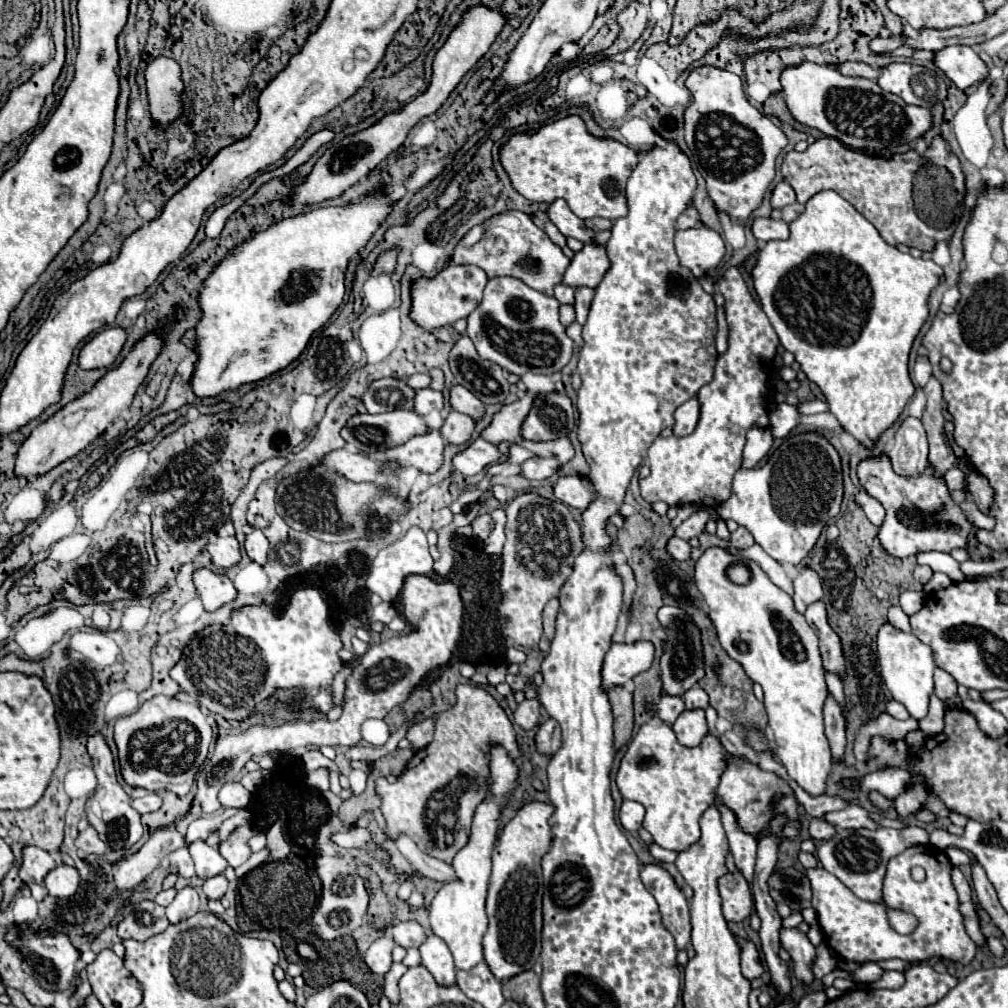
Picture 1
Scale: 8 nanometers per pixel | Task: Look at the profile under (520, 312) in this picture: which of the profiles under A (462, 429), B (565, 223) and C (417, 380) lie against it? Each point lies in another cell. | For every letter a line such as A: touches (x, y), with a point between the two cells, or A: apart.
A: apart
B: apart
C: apart

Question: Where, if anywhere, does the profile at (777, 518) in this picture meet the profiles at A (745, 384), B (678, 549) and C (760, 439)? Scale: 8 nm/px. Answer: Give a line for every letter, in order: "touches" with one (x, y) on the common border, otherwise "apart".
A: touches (731, 488)
B: apart
C: touches (750, 468)

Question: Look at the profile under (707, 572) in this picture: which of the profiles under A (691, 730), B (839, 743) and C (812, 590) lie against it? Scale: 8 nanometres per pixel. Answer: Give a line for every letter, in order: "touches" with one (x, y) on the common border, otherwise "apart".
A: apart
B: touches (824, 728)
C: touches (794, 606)

